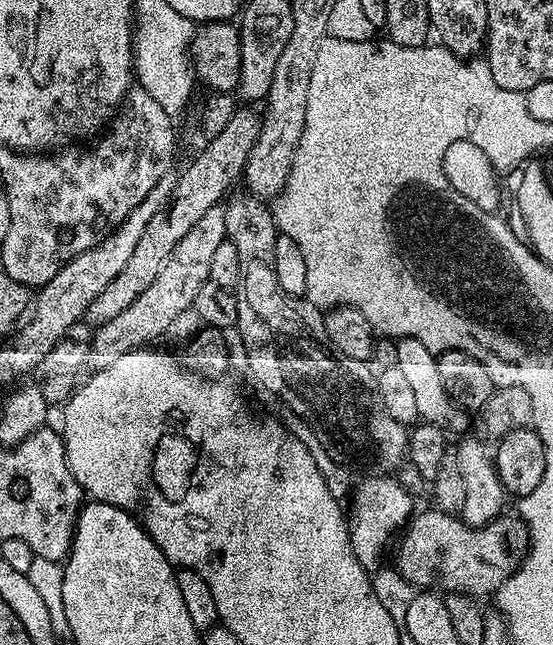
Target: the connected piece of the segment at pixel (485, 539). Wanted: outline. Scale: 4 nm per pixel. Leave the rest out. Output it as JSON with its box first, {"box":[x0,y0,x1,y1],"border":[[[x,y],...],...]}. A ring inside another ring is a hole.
{"box":[394,510,528,598],"border":[[[439,510],[432,512],[417,511],[408,521],[402,535],[399,537],[400,549],[396,552],[394,568],[401,572],[408,581],[420,590],[440,590],[440,587],[452,588],[459,582],[463,595],[481,598],[492,589],[509,580],[523,564],[528,556],[528,530],[523,523],[515,517],[497,518],[483,528],[472,528],[465,524],[463,519]]]}

